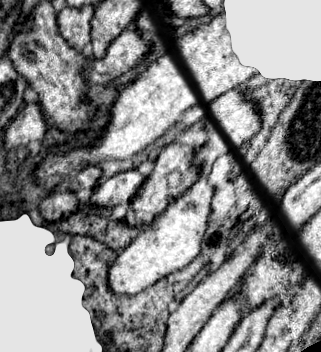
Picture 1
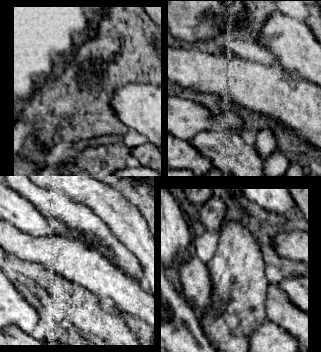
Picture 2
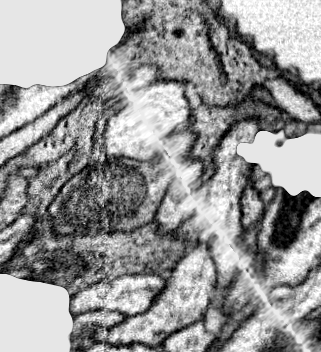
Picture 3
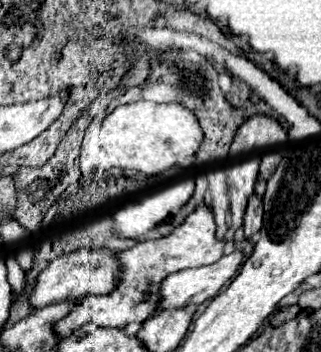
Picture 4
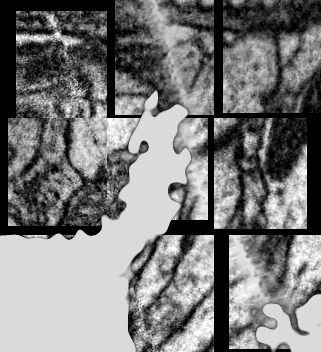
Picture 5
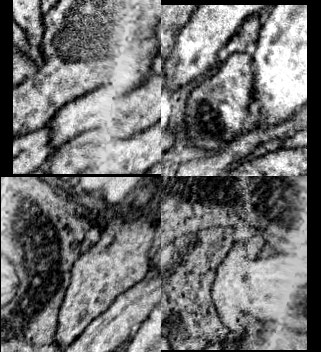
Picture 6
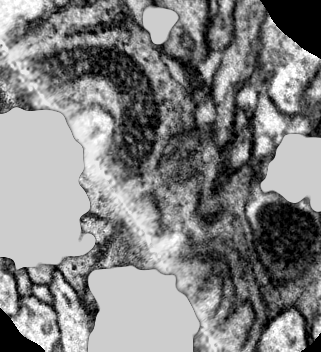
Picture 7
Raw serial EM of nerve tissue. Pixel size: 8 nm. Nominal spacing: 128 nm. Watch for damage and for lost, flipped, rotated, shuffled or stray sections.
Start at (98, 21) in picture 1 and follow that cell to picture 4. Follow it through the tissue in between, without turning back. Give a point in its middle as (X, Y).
(196, 247)

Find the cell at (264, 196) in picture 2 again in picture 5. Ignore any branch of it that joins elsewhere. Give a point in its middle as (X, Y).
(157, 274)

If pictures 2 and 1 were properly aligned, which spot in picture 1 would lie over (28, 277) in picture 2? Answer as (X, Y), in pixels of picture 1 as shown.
(230, 226)

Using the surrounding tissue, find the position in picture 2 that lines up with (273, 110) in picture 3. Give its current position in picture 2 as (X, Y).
(60, 130)

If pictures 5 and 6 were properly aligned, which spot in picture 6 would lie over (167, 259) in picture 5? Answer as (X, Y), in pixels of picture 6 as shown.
(148, 61)

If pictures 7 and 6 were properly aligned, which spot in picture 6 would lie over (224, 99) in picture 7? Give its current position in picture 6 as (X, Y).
(96, 340)

